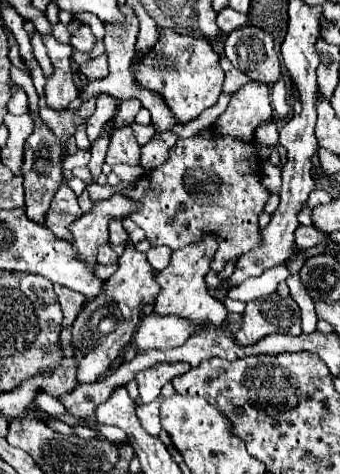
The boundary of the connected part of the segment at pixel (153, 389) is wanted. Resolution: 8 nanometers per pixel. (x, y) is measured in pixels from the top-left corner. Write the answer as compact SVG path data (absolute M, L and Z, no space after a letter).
M176 362L176 364L152 366L150 370L144 370L142 374L138 374L136 382L138 382L138 390L140 390L142 404L148 404L154 398L158 398L160 396L160 388L166 382L172 382L176 376L182 376L188 370L190 370L190 366L186 366L184 362Z

